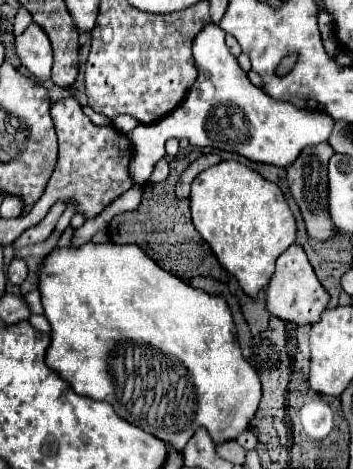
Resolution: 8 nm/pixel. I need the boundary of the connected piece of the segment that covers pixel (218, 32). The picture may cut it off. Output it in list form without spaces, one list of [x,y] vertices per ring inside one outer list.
[[[214,23],[196,35],[194,61],[200,75],[186,99],[158,123],[138,125],[128,133],[128,139],[134,145],[130,175],[136,185],[144,185],[150,179],[154,165],[166,155],[164,143],[170,137],[186,137],[194,147],[214,147],[238,153],[256,163],[268,163],[284,169],[296,161],[306,145],[328,141],[334,119],[324,111],[298,109],[292,103],[276,101],[262,89],[254,87],[236,57],[228,51],[224,35],[226,33]]]

